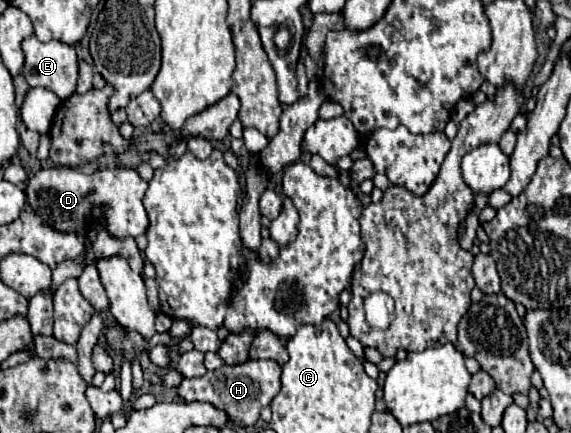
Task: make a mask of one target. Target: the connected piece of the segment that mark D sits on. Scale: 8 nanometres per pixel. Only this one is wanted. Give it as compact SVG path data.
M51 167L39 169L25 181L27 205L53 229L61 233L73 233L77 237L85 235L93 225L95 217L103 221L103 227L115 237L137 237L147 231L149 219L143 209L143 195L147 183L133 171L125 167L111 167L85 175L79 169Z

